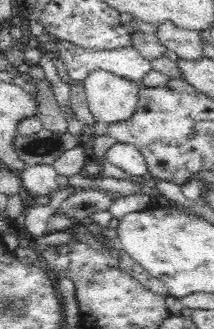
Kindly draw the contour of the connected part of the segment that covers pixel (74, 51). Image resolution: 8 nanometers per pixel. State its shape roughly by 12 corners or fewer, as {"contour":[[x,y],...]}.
{"contour":[[129,45],[56,48],[68,81],[103,69],[143,87],[150,61]]}

